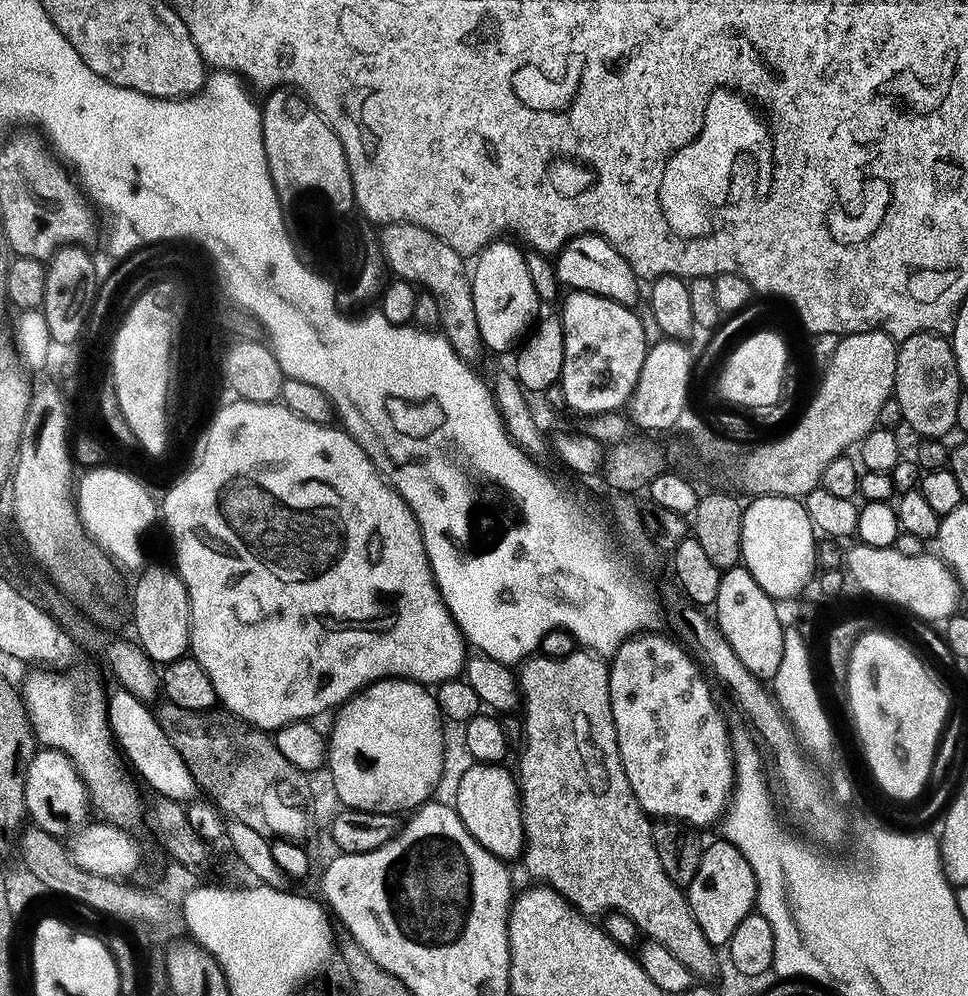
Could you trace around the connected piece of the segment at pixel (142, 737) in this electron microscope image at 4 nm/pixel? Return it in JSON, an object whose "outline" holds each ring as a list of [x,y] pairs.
{"outline":[[[118,686],[114,690],[106,698],[108,724],[123,757],[127,763],[129,760],[136,770],[135,775],[142,782],[144,780],[154,790],[155,795],[168,797],[183,804],[193,801],[199,793],[199,788],[182,756],[157,722],[153,709],[145,701],[134,698],[124,688]]]}

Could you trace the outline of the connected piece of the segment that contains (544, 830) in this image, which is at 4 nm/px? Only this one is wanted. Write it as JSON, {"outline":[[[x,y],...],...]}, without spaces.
{"outline":[[[587,650],[571,652],[564,658],[550,658],[543,654],[536,654],[519,665],[518,683],[522,712],[524,708],[524,745],[520,748],[520,761],[517,762],[516,768],[514,767],[514,775],[520,789],[520,813],[524,827],[524,851],[522,853],[524,868],[536,879],[533,881],[539,882],[545,888],[554,889],[577,912],[589,918],[596,918],[596,915],[599,917],[601,914],[610,912],[626,914],[643,935],[645,932],[650,939],[657,940],[682,967],[689,968],[696,976],[712,976],[716,972],[717,949],[706,938],[706,934],[702,934],[702,926],[698,926],[688,905],[685,889],[675,884],[666,874],[666,870],[662,870],[662,862],[658,858],[658,850],[654,846],[652,837],[653,821],[648,813],[642,810],[638,798],[634,798],[634,790],[630,790],[630,778],[626,778],[626,770],[622,766],[622,758],[618,750],[618,734],[614,730],[614,710],[610,706],[608,670],[609,665],[601,657]]]}

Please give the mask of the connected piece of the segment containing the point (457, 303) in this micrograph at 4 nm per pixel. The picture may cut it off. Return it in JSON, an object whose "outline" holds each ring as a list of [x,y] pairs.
{"outline":[[[387,224],[380,229],[380,240],[378,240],[379,252],[389,269],[394,268],[394,274],[413,285],[422,287],[433,296],[438,310],[439,329],[450,342],[452,349],[459,354],[465,362],[472,362],[478,352],[482,350],[480,342],[480,331],[477,326],[477,314],[474,312],[472,294],[472,273],[468,271],[463,260],[463,255],[453,250],[444,240],[438,238],[433,232],[419,227],[416,224]]]}

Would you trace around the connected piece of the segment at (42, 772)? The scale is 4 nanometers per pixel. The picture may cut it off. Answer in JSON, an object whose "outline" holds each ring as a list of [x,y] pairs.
{"outline":[[[41,747],[32,757],[26,770],[24,811],[31,823],[61,838],[67,837],[77,828],[84,827],[89,819],[88,812],[90,813],[88,787],[82,782],[82,778],[76,773],[76,767],[70,762],[70,758],[66,758],[64,752]]]}

